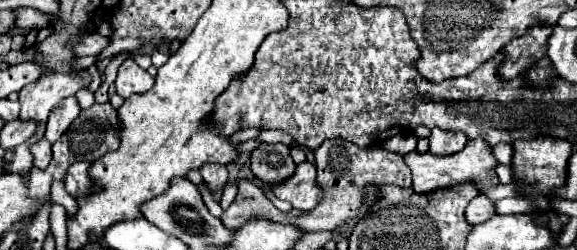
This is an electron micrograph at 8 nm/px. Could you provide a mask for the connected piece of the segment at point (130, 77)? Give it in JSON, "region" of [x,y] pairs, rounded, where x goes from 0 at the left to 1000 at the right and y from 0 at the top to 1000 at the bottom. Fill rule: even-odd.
{"region":[[[220,232],[203,288],[203,320],[199,320],[199,352],[203,376],[213,392],[224,392],[227,376],[244,376],[251,360],[258,360],[265,344],[265,304],[248,280],[244,264],[237,264],[237,248],[231,232]]]}

